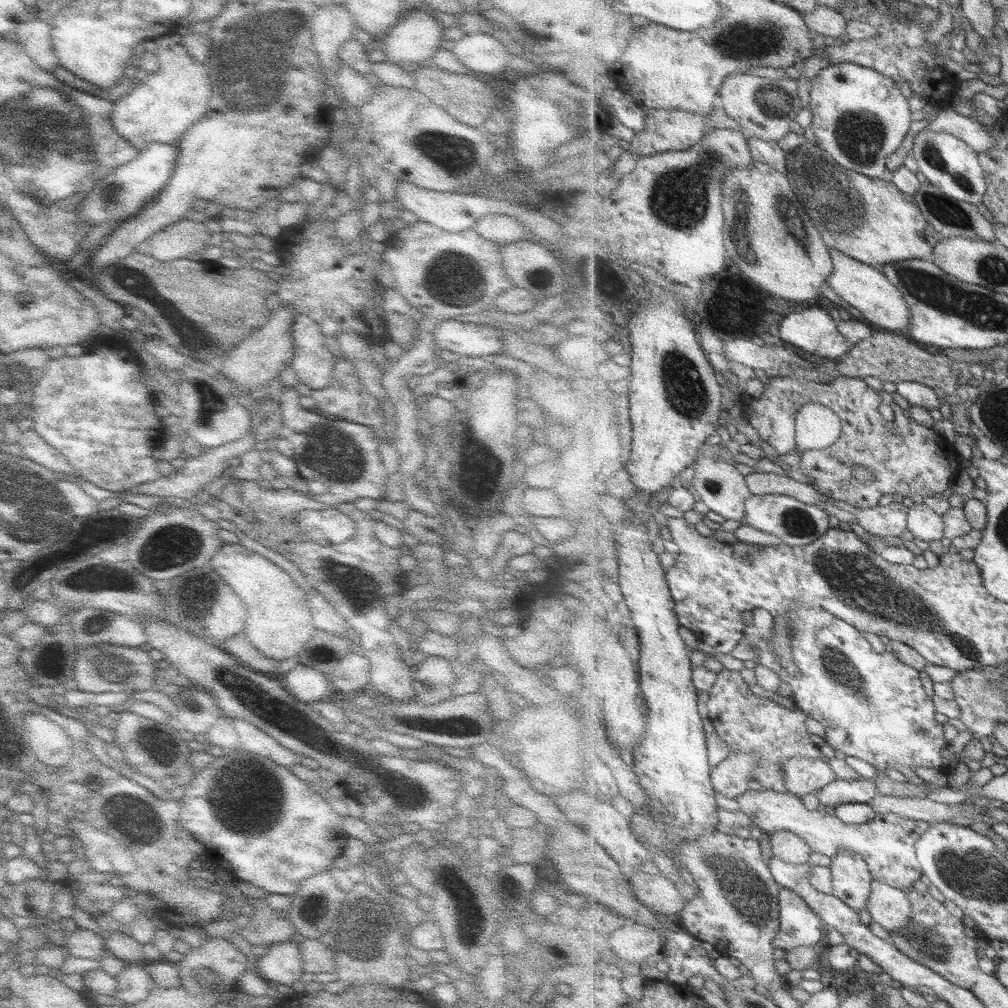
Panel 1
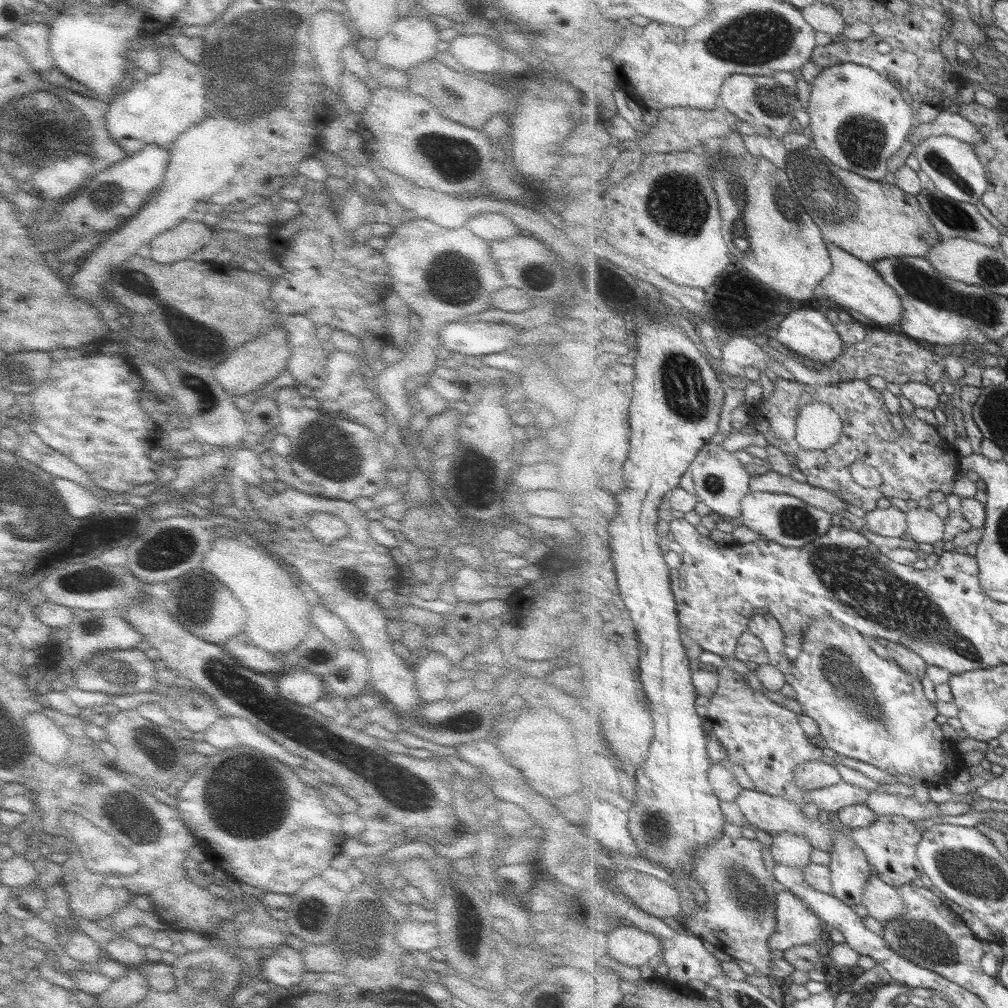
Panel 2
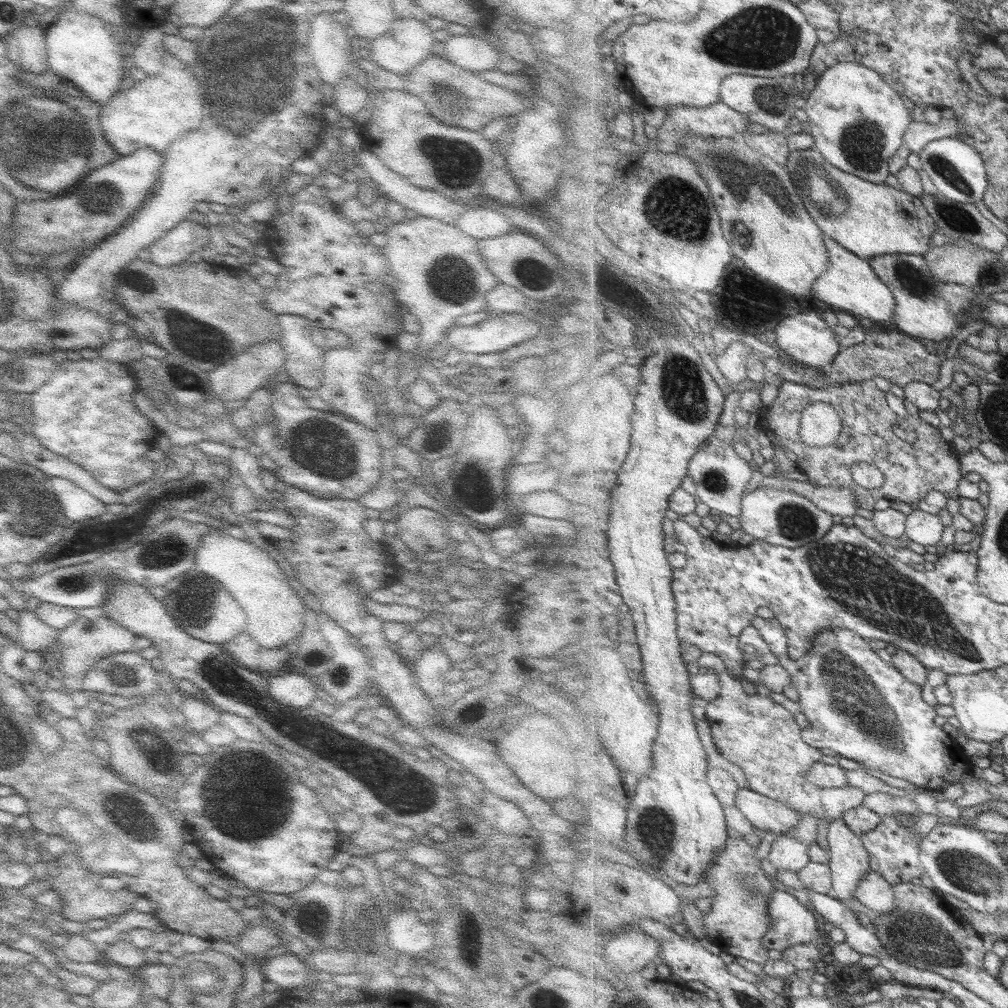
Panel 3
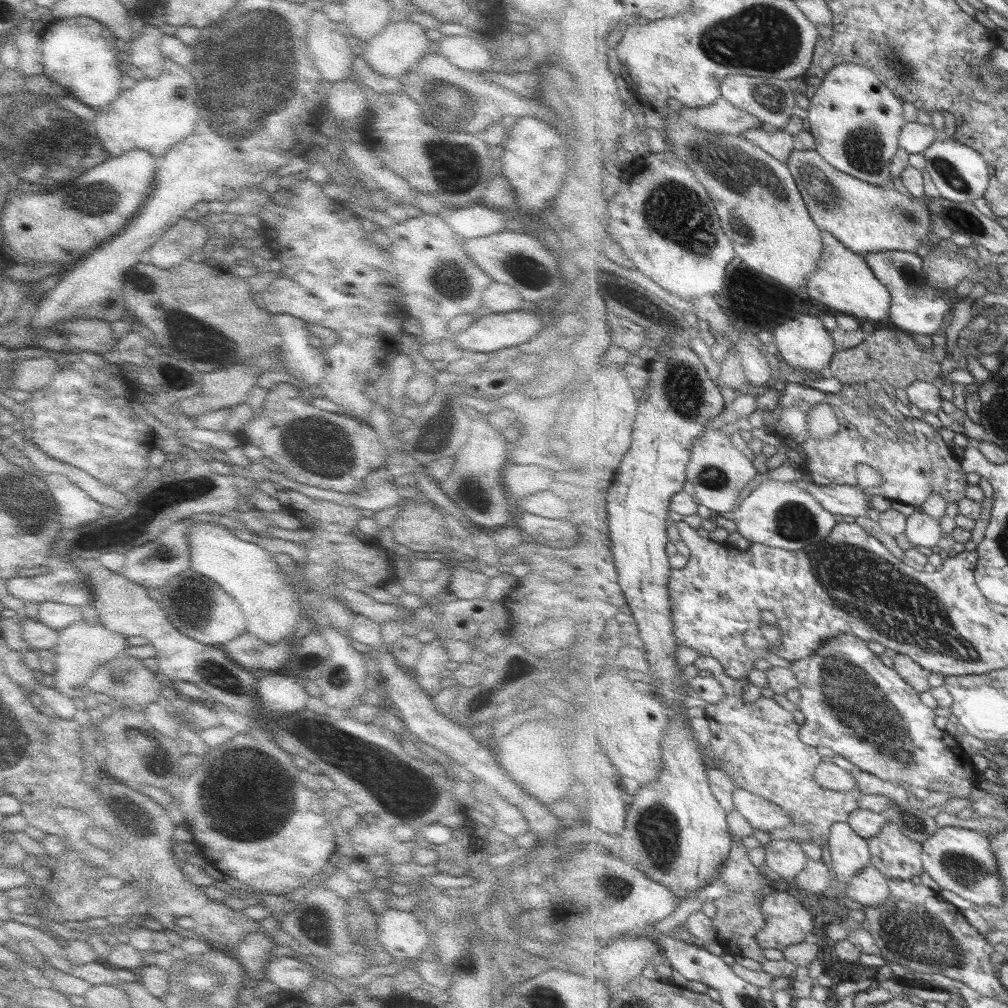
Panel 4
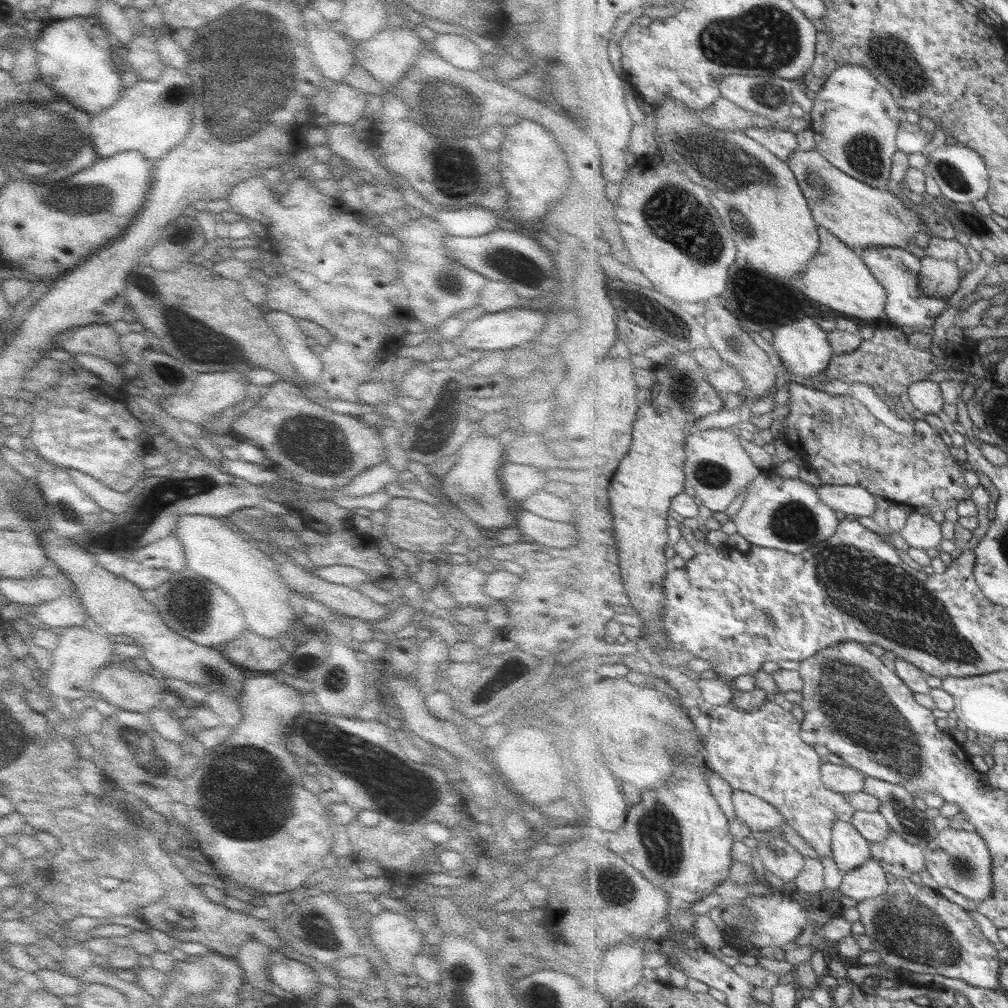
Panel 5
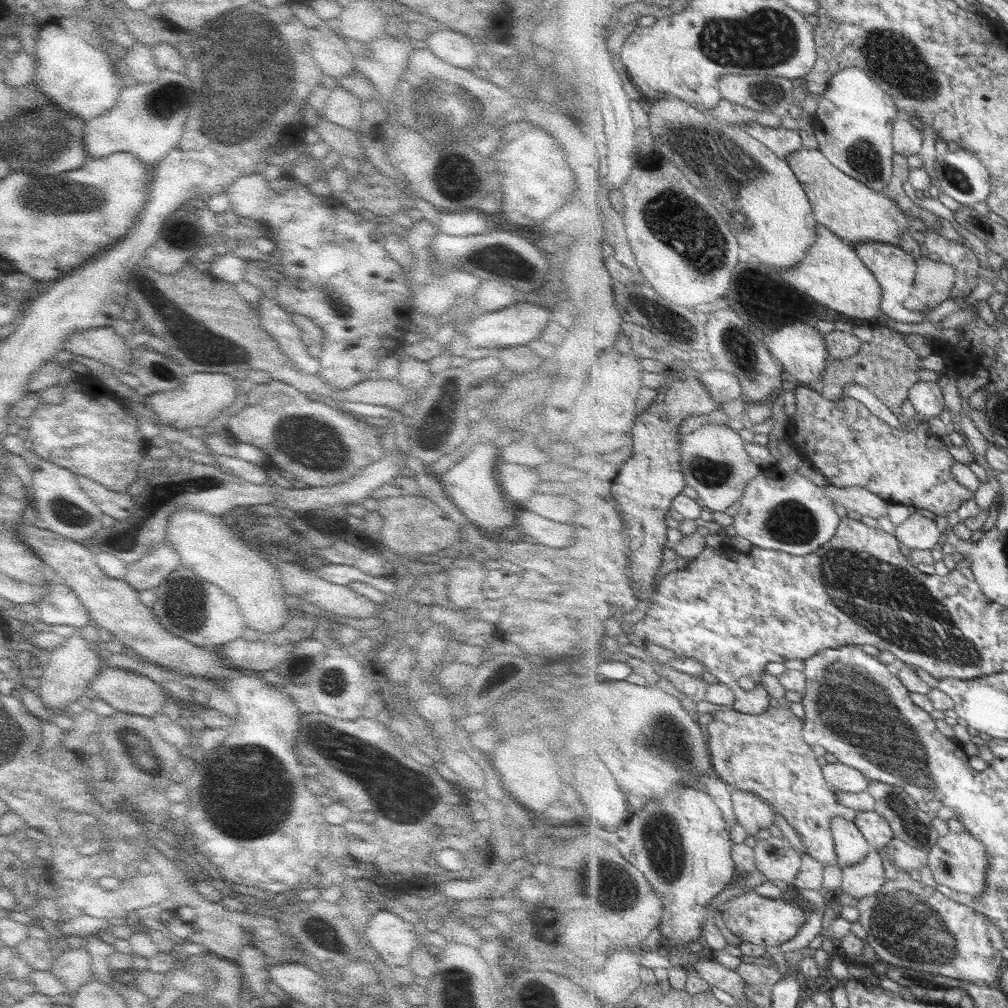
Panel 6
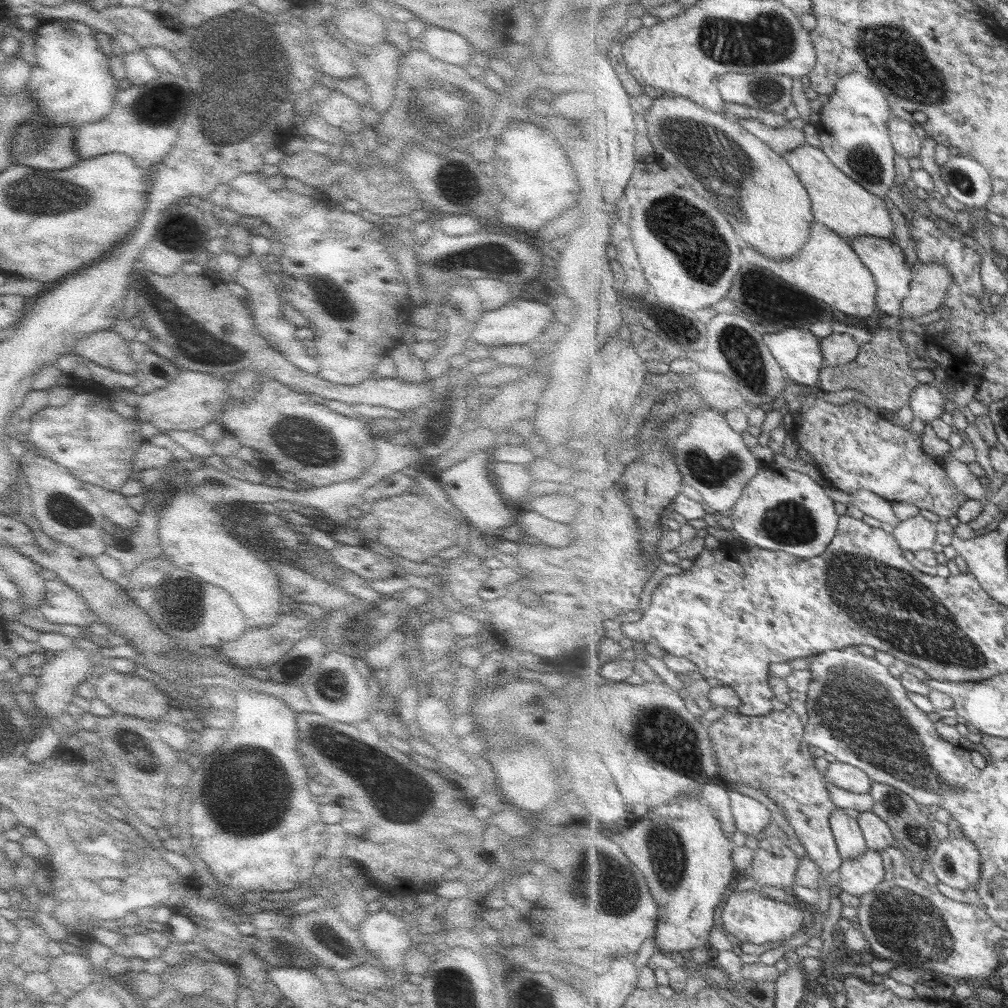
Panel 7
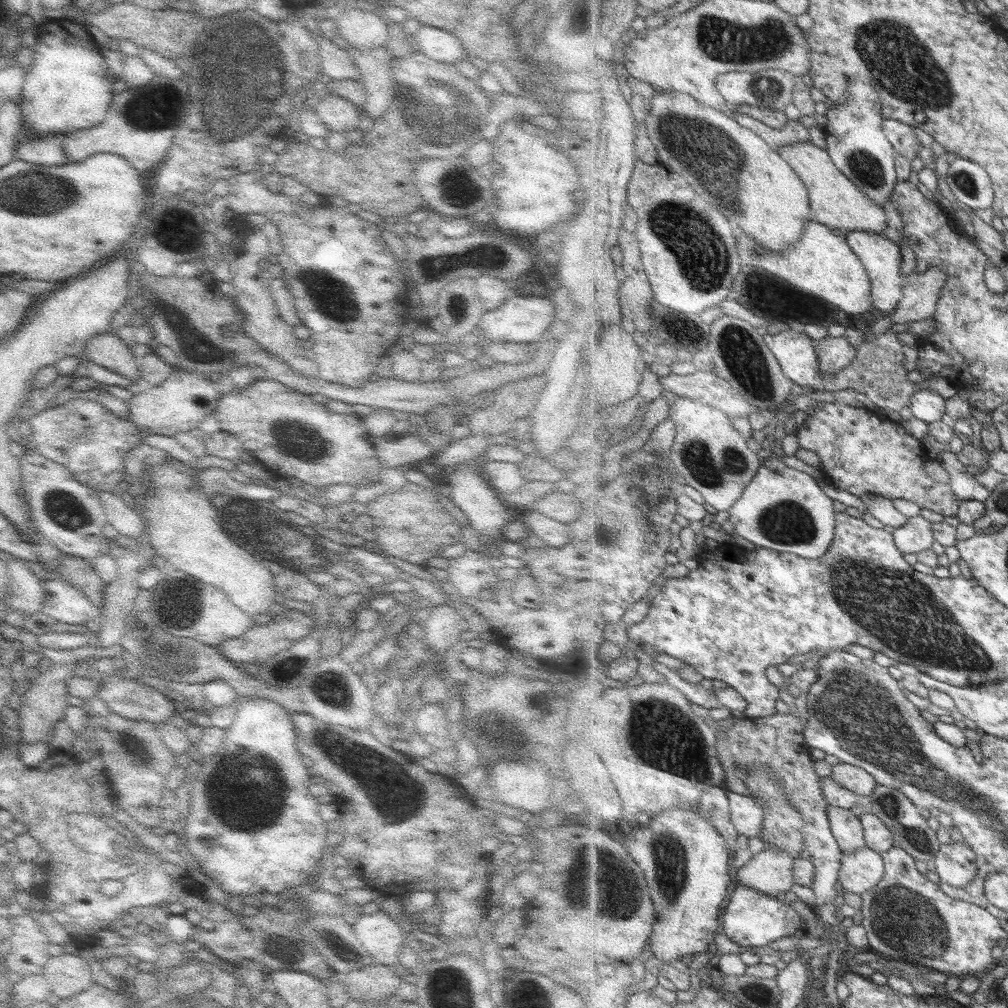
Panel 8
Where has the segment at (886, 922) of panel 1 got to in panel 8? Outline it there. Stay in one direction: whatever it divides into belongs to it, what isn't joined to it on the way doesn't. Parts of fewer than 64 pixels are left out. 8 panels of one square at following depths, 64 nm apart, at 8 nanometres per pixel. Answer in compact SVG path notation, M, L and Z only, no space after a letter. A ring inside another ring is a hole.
M865 846L843 854L839 885L847 893L862 896L881 882L885 871L884 855Z

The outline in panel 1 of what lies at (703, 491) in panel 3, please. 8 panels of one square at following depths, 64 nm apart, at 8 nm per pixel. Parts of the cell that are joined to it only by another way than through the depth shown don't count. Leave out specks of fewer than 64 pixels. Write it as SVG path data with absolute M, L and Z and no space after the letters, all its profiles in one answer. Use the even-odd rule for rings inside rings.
M705 453L692 464L694 478L691 484L696 489L701 502L724 519L739 521L745 516L745 505L753 496L748 487L746 476L737 470L737 463L724 459L721 453Z

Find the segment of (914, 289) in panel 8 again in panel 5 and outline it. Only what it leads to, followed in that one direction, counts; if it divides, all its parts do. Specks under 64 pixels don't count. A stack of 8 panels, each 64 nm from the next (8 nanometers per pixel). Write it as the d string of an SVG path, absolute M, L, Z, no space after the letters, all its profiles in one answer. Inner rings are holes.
M921 257L921 290L929 298L948 299L961 284L961 268L955 262Z

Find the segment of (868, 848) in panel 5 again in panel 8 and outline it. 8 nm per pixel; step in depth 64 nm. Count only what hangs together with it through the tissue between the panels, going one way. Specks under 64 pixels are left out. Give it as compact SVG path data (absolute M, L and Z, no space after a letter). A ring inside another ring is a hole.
M829 805L828 815L832 833L836 841L840 843L842 851L850 853L866 846L864 826L860 817L855 815L851 809Z

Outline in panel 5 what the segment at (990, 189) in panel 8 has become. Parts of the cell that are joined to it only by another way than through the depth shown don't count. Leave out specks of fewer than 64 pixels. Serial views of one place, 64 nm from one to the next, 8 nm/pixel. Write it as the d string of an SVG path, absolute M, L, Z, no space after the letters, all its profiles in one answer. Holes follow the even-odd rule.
M955 144L941 149L929 148L928 163L925 170L929 172L940 189L940 194L955 203L973 205L977 200L986 199L990 190L990 175L988 164L971 147Z

